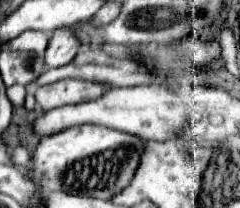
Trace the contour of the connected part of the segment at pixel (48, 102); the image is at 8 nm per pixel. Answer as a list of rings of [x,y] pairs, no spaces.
[[[64,78],[54,84],[46,84],[36,88],[36,102],[42,110],[52,110],[66,104],[78,104],[88,102],[98,96],[102,96],[110,86],[78,80],[78,78]]]

